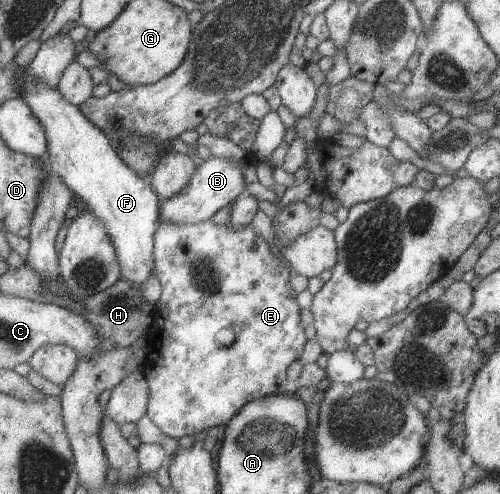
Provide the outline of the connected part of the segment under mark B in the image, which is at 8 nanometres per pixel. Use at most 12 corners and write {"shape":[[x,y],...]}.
{"shape":[[210,156],[160,222],[195,224],[244,196],[236,160]]}

